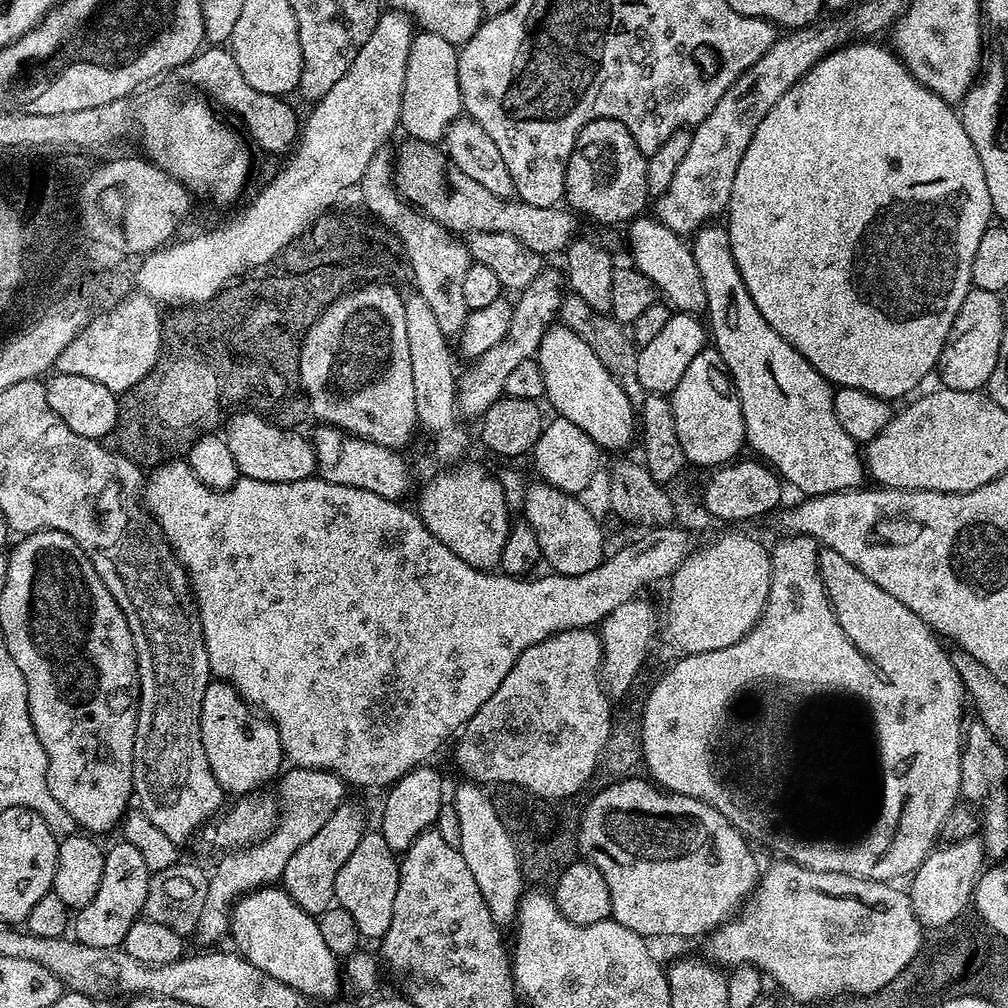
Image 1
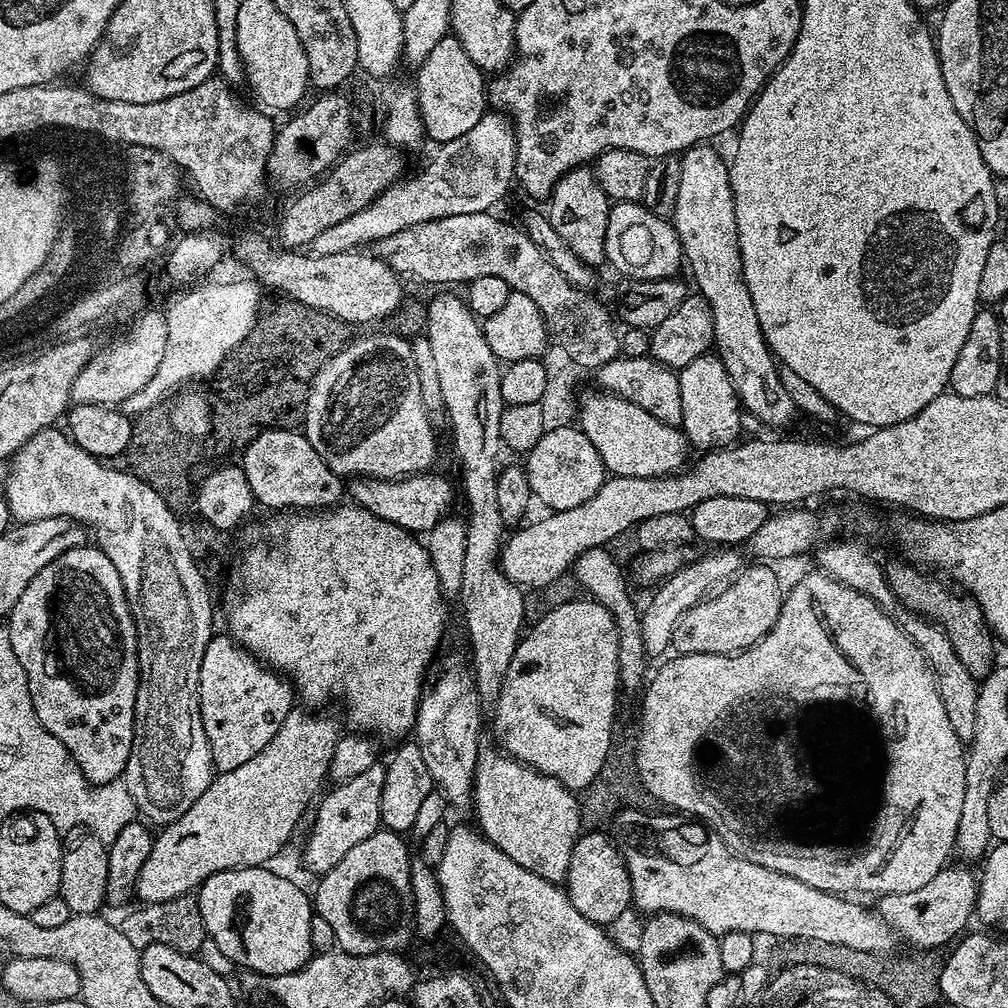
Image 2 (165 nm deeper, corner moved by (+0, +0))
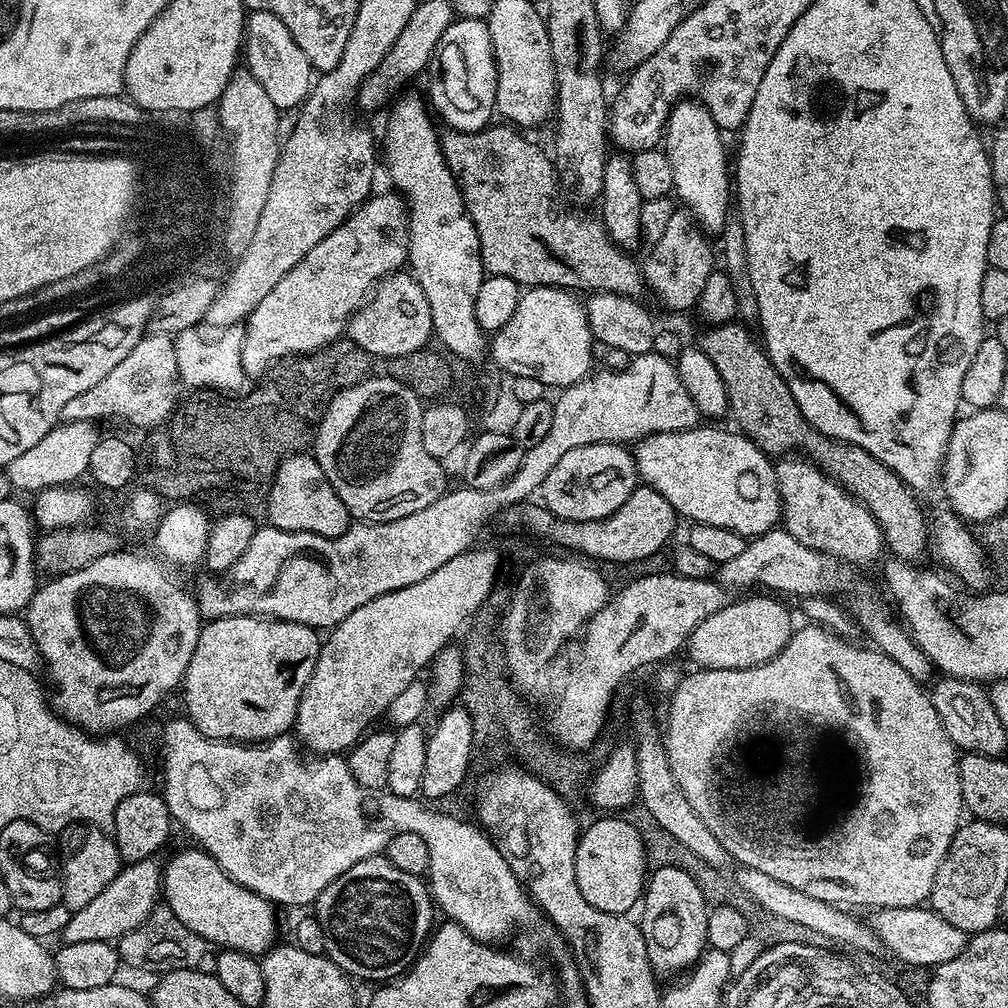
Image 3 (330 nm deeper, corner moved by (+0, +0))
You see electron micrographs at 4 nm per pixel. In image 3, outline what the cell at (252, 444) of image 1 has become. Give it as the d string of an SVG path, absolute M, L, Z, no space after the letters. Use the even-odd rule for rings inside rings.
M297 454L286 456L280 461L271 484L266 489L268 495L267 523L274 528L291 532L313 532L323 536L341 536L350 523L350 517L342 498L330 486L330 478L318 466L315 455Z

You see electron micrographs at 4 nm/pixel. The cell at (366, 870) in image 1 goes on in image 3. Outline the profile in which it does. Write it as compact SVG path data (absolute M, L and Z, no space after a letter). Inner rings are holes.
M384 854L350 866L322 890L314 905L315 918L326 934L328 959L357 981L387 982L407 972L429 939L432 912L429 885L419 876L398 870Z

